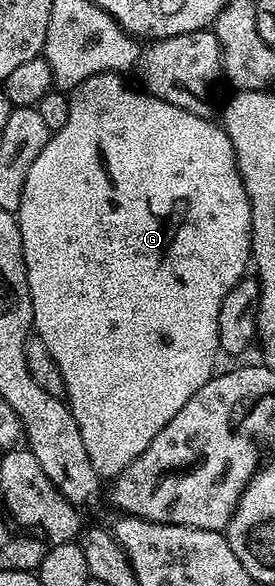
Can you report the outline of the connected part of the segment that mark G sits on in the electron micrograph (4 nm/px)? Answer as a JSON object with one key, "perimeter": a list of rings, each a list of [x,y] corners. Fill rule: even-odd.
{"perimeter":[[[99,73],[90,79],[86,79],[81,85],[76,86],[80,90],[78,95],[72,93],[69,96],[70,116],[66,118],[66,127],[55,130],[49,136],[46,147],[42,147],[42,155],[34,159],[34,164],[30,166],[30,175],[26,175],[26,187],[22,191],[22,203],[18,210],[18,220],[20,223],[20,234],[22,235],[22,247],[24,248],[24,265],[28,268],[28,286],[30,287],[30,299],[32,300],[32,327],[35,336],[46,343],[50,350],[50,355],[54,355],[54,363],[58,363],[58,371],[62,371],[62,379],[66,379],[66,391],[68,396],[66,404],[72,410],[74,419],[78,423],[78,431],[82,435],[82,443],[86,443],[86,455],[90,455],[90,463],[94,463],[94,471],[98,471],[101,479],[115,479],[119,473],[134,459],[154,443],[154,435],[182,411],[186,399],[198,391],[217,372],[216,357],[220,353],[220,340],[218,339],[218,307],[222,307],[222,299],[246,276],[250,269],[250,258],[252,255],[252,227],[251,227],[251,205],[250,199],[246,195],[246,187],[242,183],[242,175],[238,171],[238,163],[234,155],[234,147],[230,143],[230,135],[226,135],[223,124],[215,120],[199,117],[190,111],[182,111],[182,107],[174,107],[174,103],[166,103],[157,97],[151,97],[149,93],[128,89],[124,82],[125,78],[118,73]]]}

